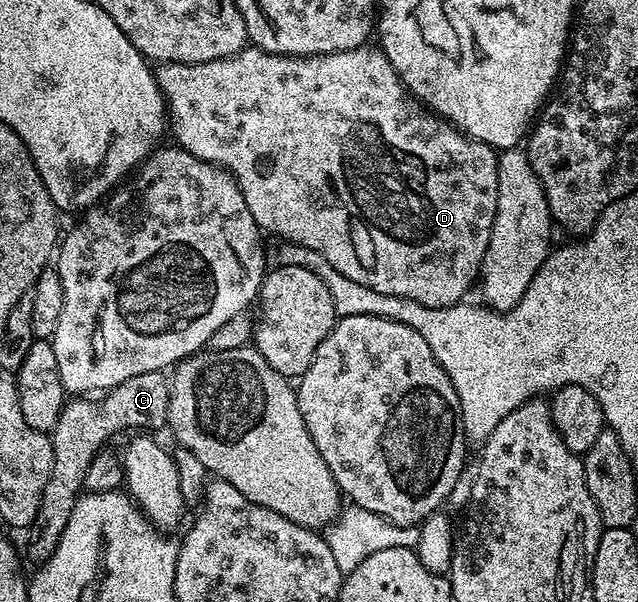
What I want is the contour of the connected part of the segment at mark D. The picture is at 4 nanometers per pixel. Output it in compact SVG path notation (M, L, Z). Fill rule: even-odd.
M248 45L224 59L204 63L160 63L154 73L167 108L170 134L171 131L175 134L174 142L193 157L214 163L234 177L260 232L280 235L280 240L296 248L312 247L320 251L334 274L349 277L349 281L357 281L357 285L377 289L377 293L412 299L426 307L454 307L468 298L467 290L476 286L485 249L489 249L489 233L497 213L499 157L496 148L470 139L454 123L427 110L397 77L393 65L389 65L378 46L364 45L328 55L274 55Z

